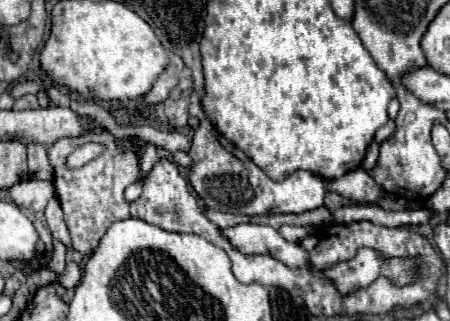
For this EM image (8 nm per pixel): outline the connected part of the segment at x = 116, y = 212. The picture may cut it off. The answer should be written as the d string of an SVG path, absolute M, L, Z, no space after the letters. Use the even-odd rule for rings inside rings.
M108 132L100 136L80 136L76 140L58 140L52 148L48 148L48 158L54 168L54 184L58 188L58 200L64 210L64 220L68 224L70 236L72 236L72 248L84 256L92 254L98 248L100 238L106 234L108 226L116 220L130 218L130 204L124 200L126 186L138 182L140 178L140 166L138 158L132 148L122 150L116 144L116 138ZM86 142L98 142L104 146L104 152L94 158L92 162L84 164L82 168L66 168L66 158L72 154L74 148L86 144Z

